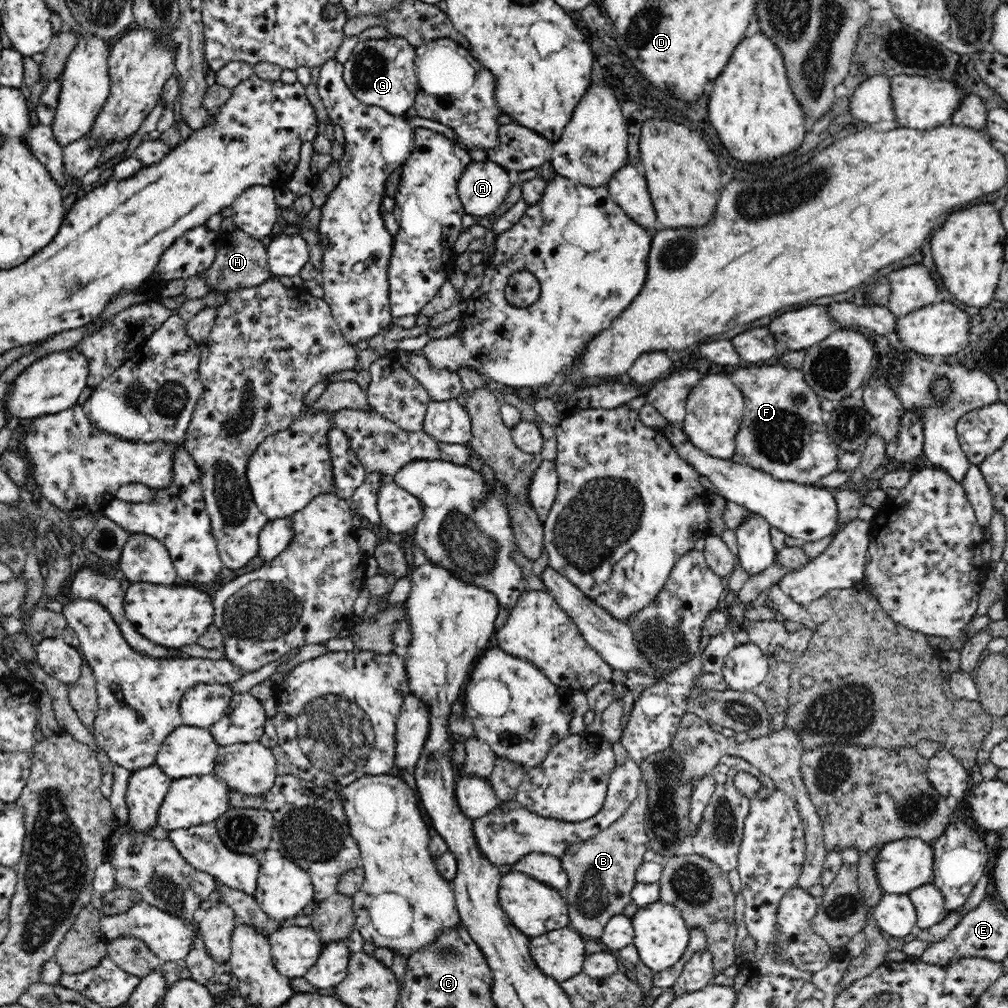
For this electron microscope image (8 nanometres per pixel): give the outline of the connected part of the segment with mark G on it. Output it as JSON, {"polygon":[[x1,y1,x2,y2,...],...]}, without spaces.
{"polygon":[[400,37,359,39,343,64,344,83,362,104,377,106,390,114,407,118,419,89,418,77,415,75,415,56,415,47]]}

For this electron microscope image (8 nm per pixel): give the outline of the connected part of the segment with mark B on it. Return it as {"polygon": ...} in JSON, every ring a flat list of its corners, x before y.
{"polygon":[[642,782,638,796,618,820,593,838,572,844,559,858,568,875,568,886,561,895,568,907,569,926,590,939,600,940,608,920,632,902,636,871,644,862,643,854,650,849,644,829,647,814,647,786]]}

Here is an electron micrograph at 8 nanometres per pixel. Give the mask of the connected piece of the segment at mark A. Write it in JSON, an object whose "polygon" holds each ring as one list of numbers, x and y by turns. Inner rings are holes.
{"polygon":[[472,160,458,181,459,199,472,217,492,215,508,196,514,176,500,165]]}

